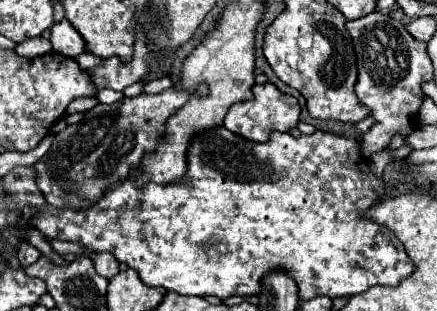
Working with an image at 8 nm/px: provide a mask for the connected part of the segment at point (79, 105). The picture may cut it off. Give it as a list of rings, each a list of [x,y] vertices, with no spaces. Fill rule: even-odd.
[[[80,97],[80,99],[76,99],[76,101],[72,101],[72,103],[68,105],[66,113],[76,113],[76,111],[84,113],[84,111],[90,111],[96,103],[98,103],[96,97]]]

